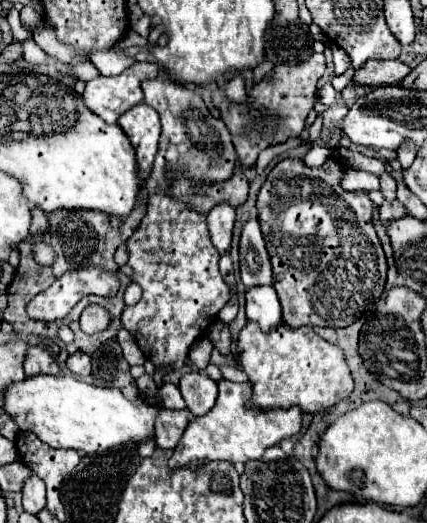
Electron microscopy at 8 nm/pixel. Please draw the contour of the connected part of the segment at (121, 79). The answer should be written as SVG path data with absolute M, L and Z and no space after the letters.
M137 62L119 76L97 76L85 84L83 100L91 112L107 124L117 124L117 118L131 106L143 102L141 82L157 78L159 68L153 62Z

